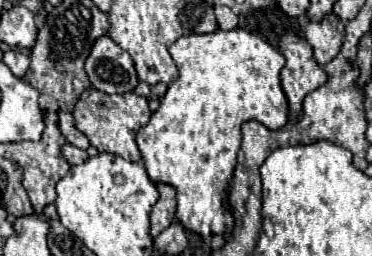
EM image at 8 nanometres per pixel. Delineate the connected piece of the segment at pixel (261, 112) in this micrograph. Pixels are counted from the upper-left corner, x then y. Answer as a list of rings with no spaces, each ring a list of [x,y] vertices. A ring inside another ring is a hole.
[[[240,28],[228,32],[216,30],[202,36],[182,36],[170,46],[170,56],[176,62],[180,76],[168,86],[168,92],[160,100],[160,108],[152,114],[150,122],[138,130],[138,148],[142,152],[148,176],[154,182],[164,182],[176,188],[176,218],[184,228],[202,236],[231,233],[234,218],[224,208],[222,194],[228,188],[238,162],[240,126],[248,120],[256,120],[270,130],[280,130],[288,122],[288,100],[280,86],[280,70],[284,68],[286,60],[266,40]]]

